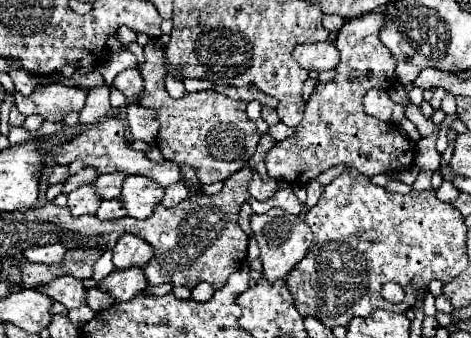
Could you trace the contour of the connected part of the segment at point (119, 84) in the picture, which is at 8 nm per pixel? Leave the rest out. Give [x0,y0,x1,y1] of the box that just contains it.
[113,68,143,104]

